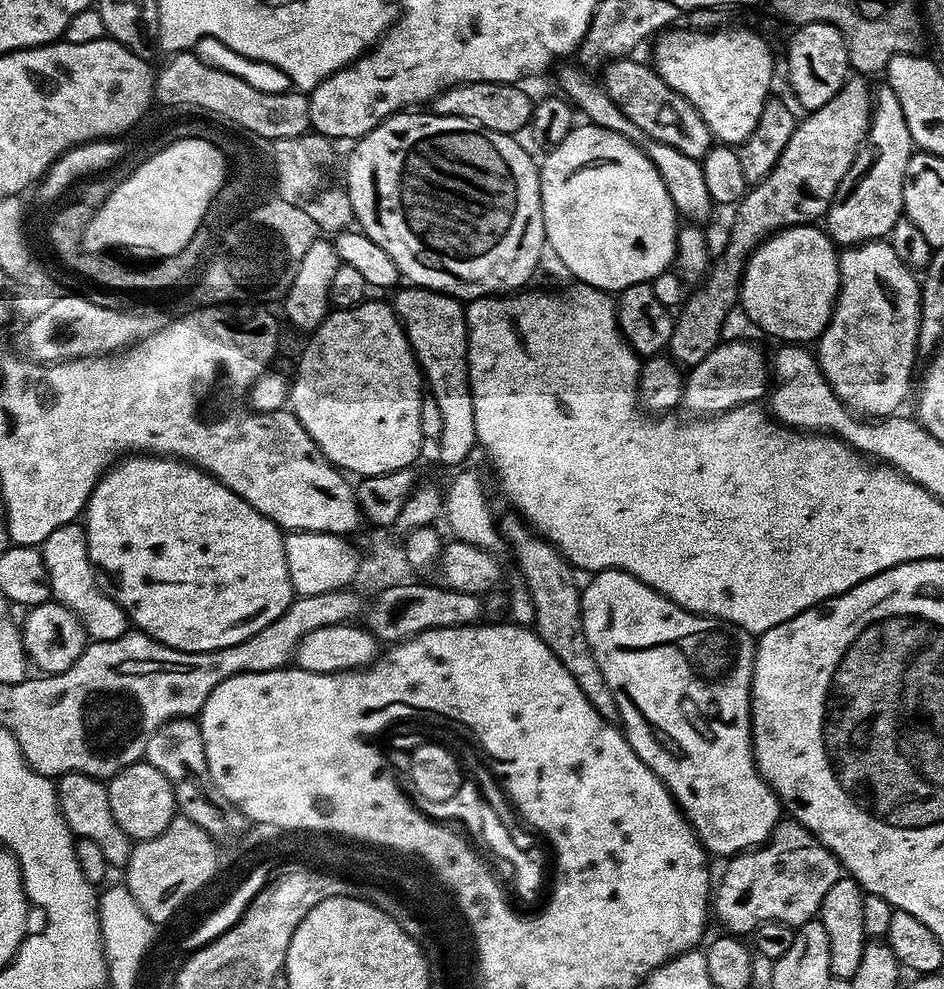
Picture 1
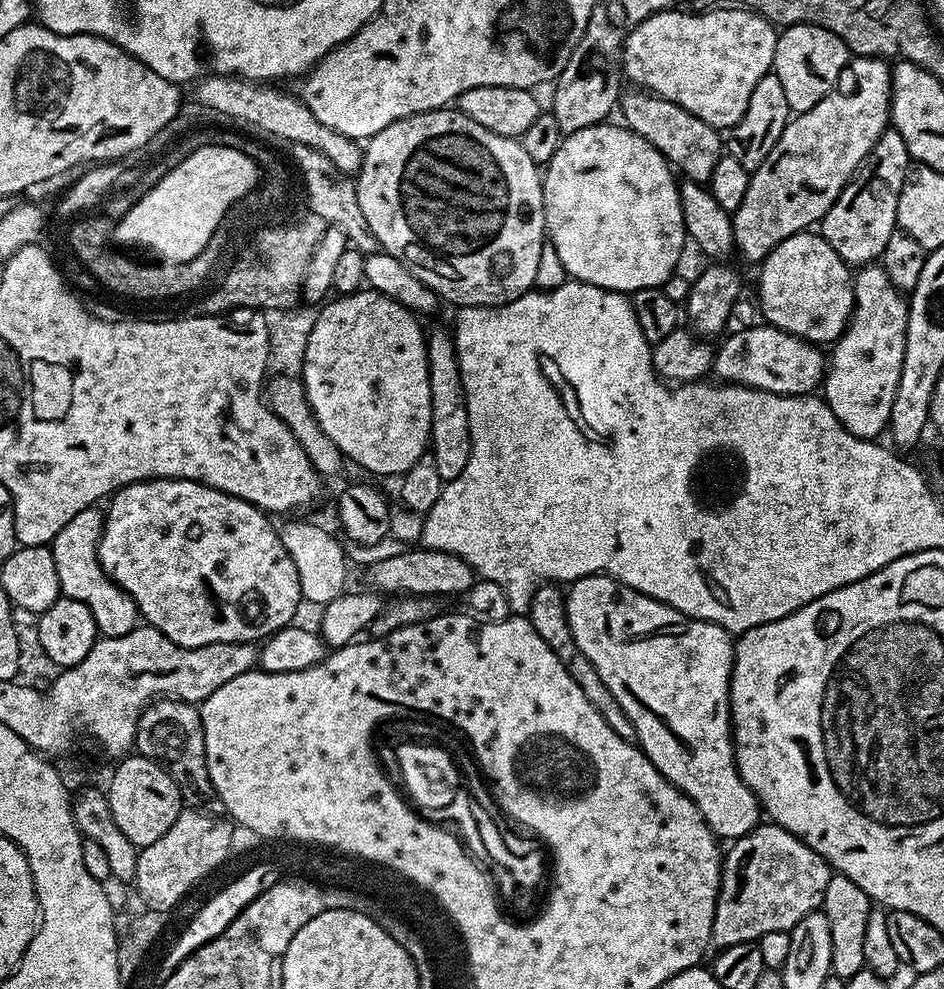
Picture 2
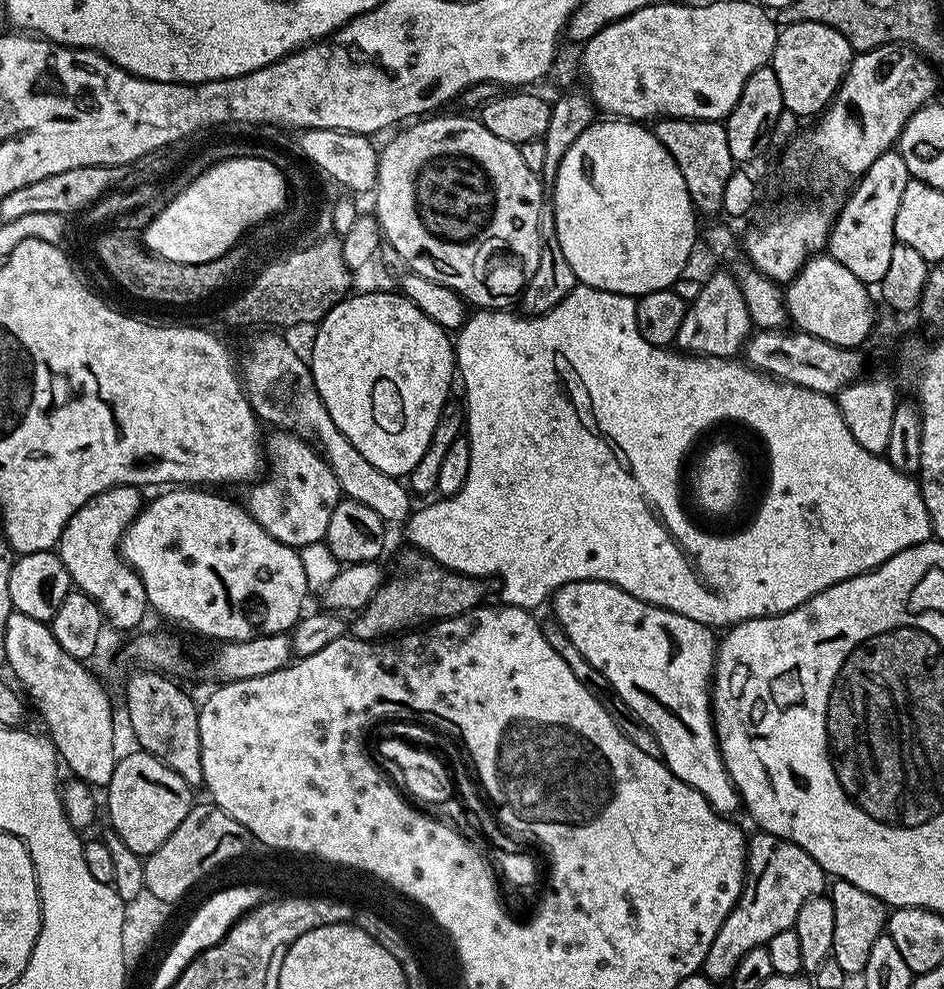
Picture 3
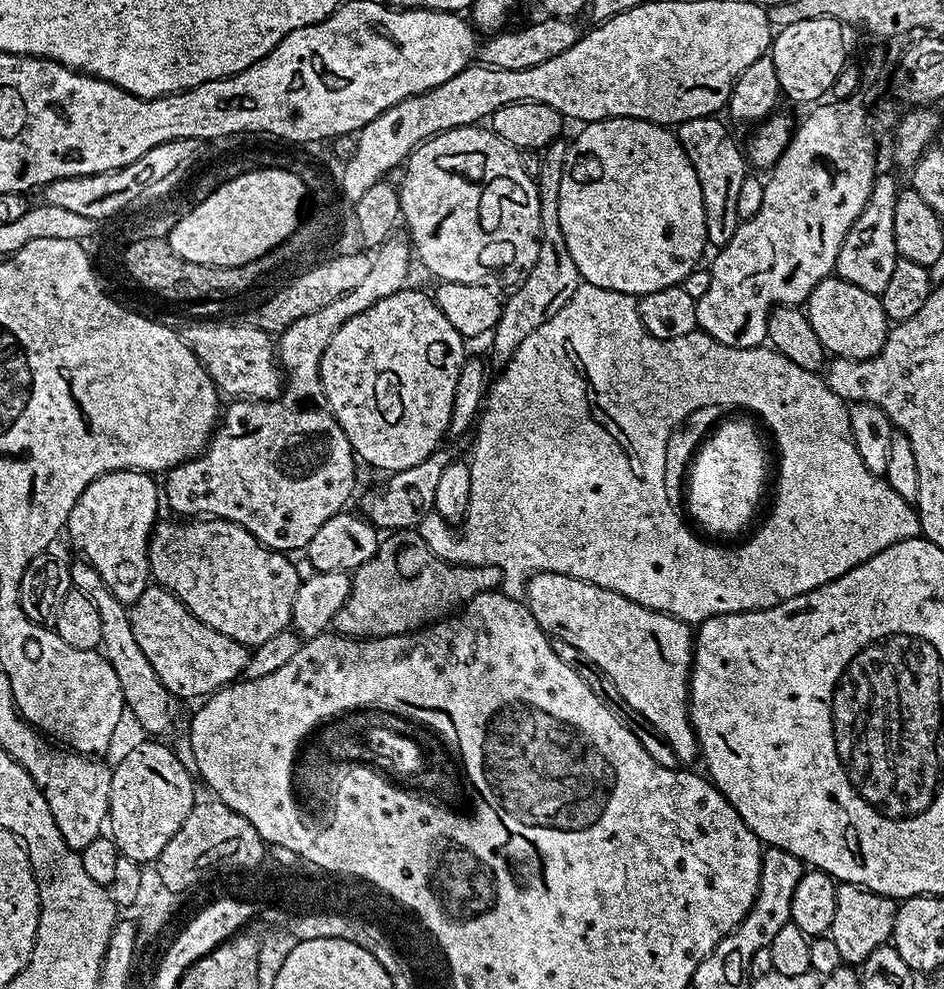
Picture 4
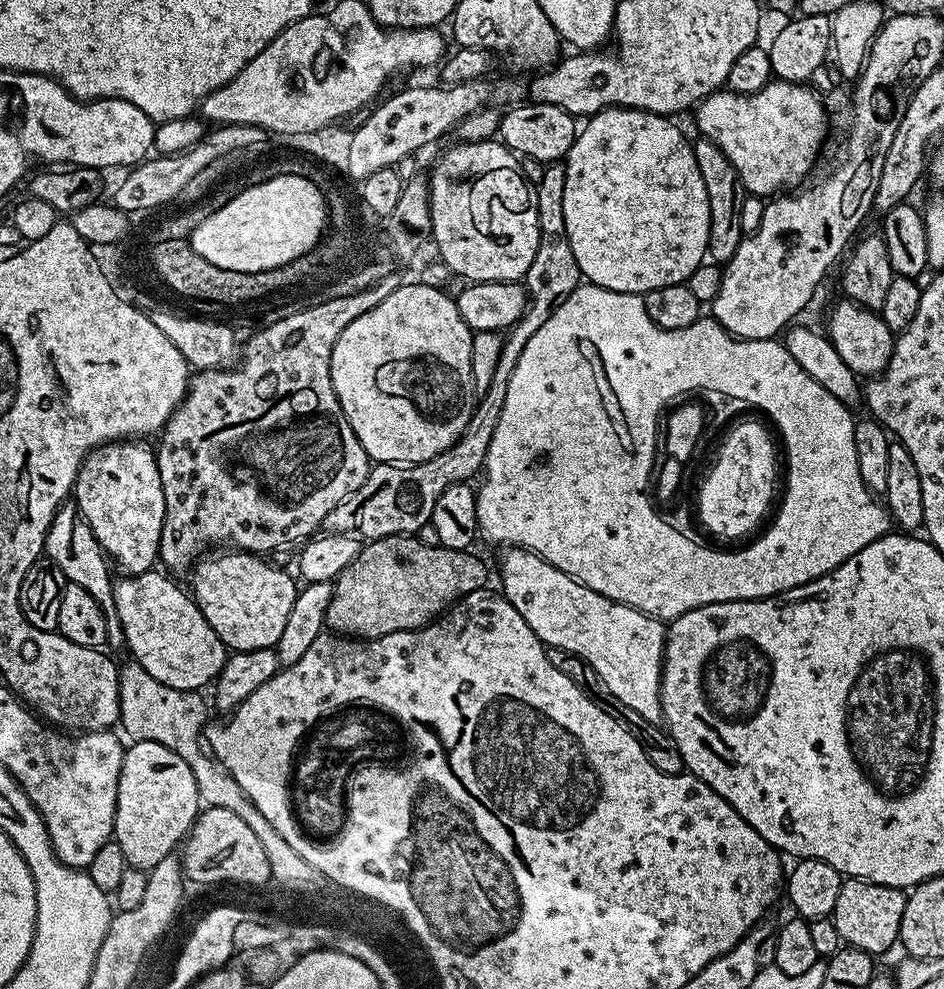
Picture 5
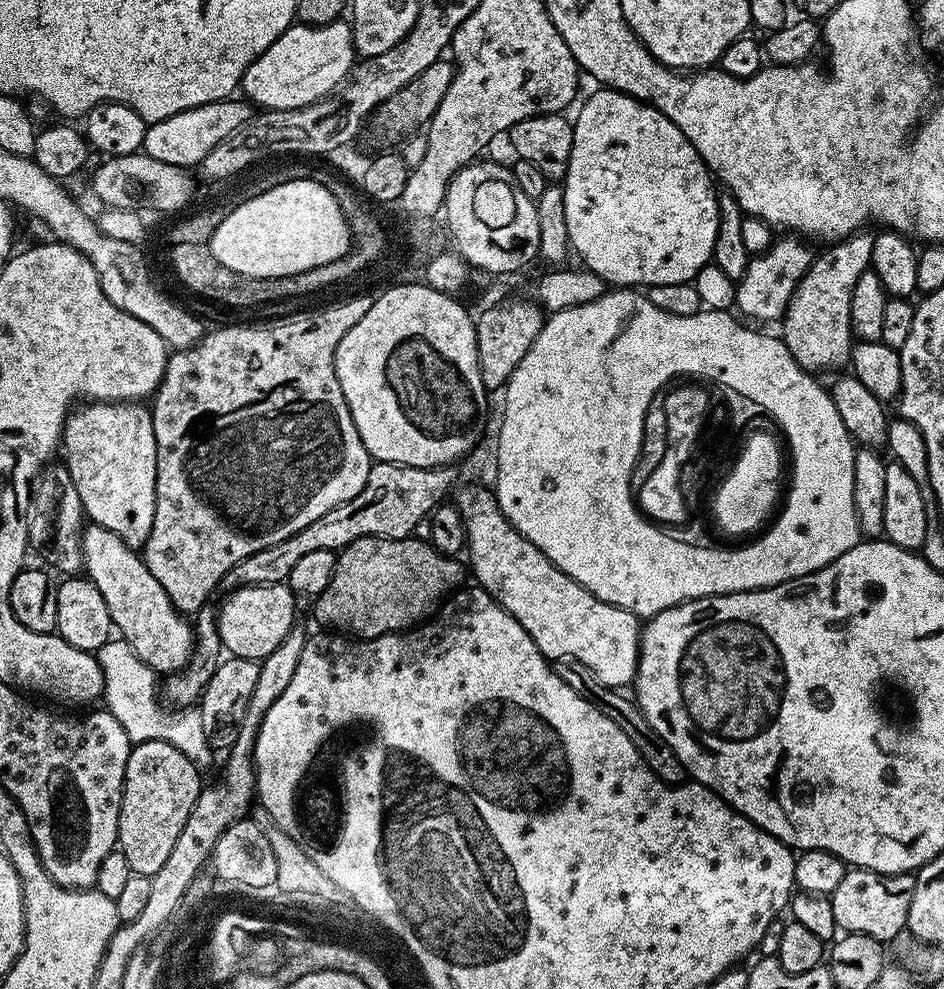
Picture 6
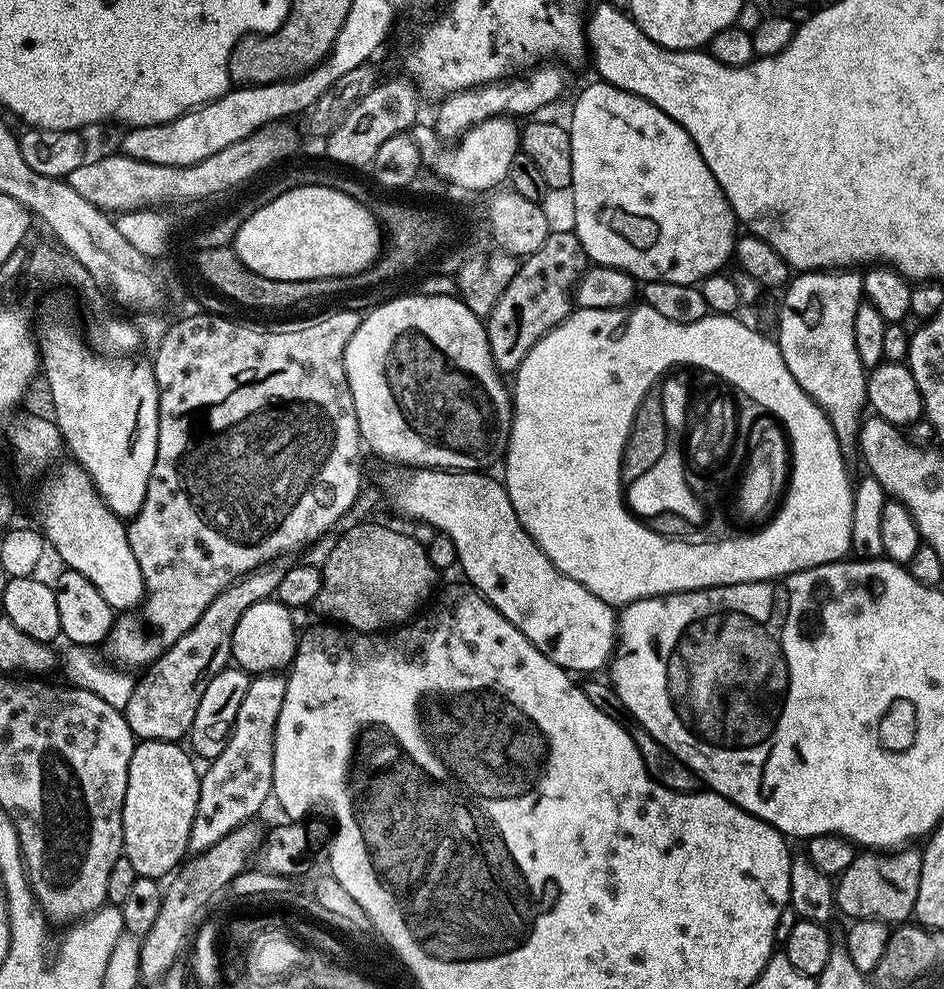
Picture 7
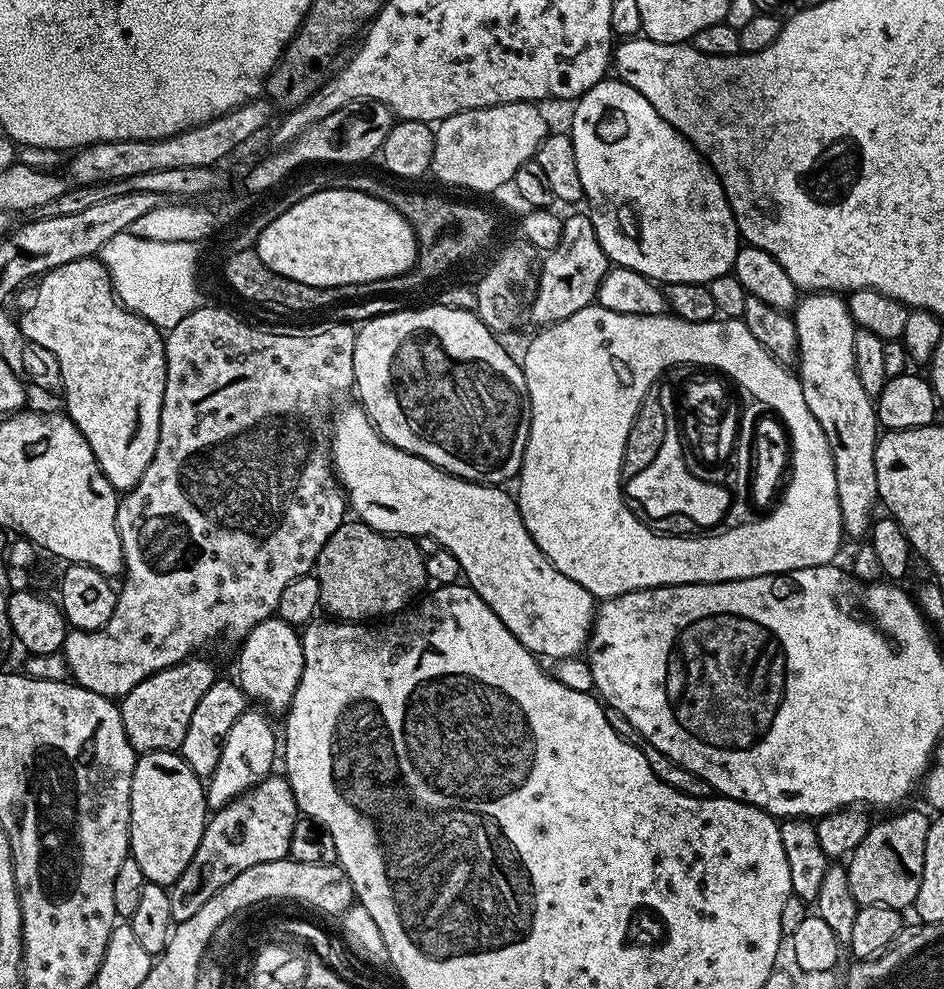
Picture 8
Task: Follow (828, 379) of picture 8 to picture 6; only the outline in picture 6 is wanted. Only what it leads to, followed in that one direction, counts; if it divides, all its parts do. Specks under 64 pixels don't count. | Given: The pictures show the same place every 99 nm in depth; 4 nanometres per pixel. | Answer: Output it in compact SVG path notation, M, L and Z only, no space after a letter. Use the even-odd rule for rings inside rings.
M863 231L837 241L824 253L817 255L798 281L797 288L784 312L782 339L790 354L804 369L813 374L840 368L852 358L854 337L850 326L850 294L858 278L869 271L874 250L875 235L864 236Z

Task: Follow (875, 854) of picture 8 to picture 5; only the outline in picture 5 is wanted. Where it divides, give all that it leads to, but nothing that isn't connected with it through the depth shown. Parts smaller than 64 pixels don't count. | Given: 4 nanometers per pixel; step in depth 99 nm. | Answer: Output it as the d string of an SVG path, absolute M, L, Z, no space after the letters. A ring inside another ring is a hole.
M848 878L841 883L838 902L830 918L847 947L877 954L876 952L884 952L891 944L895 945L899 941L902 914L906 910L907 901L905 889Z

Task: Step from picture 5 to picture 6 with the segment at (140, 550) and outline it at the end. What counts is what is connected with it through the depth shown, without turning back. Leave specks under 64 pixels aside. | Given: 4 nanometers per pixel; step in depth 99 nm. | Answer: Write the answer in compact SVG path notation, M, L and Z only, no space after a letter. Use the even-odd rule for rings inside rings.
M92 402L77 407L64 421L62 460L74 478L85 517L118 534L126 546L143 549L150 526L154 526L156 501L156 439L151 411L140 402Z

